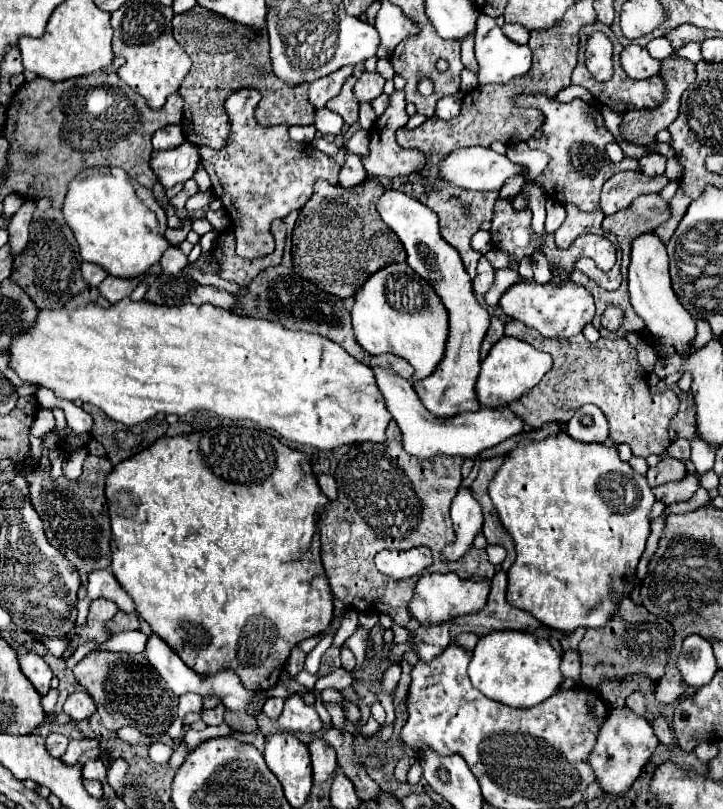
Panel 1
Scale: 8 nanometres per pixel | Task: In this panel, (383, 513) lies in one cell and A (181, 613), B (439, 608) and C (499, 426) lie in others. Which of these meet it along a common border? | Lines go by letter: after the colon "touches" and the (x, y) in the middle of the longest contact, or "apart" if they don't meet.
A: touches (328, 582)
B: touches (467, 578)
C: touches (415, 455)

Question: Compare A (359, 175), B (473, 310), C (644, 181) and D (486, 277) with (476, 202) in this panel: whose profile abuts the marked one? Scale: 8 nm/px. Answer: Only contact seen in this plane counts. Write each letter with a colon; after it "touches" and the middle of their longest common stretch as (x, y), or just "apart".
A: apart
B: touches (444, 238)
C: apart
D: touches (476, 267)

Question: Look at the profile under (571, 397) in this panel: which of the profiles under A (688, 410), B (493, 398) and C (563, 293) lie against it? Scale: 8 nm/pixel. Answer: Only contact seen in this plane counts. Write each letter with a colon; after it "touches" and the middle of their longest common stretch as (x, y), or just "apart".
A: touches (675, 413)
B: touches (536, 349)
C: touches (540, 333)

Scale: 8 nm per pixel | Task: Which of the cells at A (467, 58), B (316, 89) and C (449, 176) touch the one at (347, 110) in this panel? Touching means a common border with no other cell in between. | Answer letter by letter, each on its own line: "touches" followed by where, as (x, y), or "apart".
A: apart
B: touches (339, 91)
C: apart

